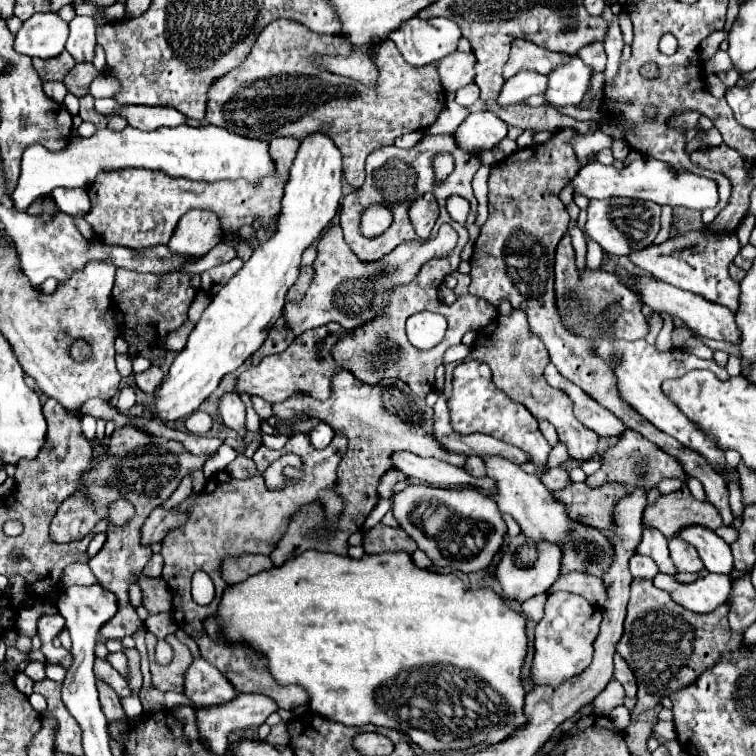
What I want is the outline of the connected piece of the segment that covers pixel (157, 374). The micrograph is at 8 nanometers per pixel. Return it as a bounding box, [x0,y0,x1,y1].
[134,365,164,393]

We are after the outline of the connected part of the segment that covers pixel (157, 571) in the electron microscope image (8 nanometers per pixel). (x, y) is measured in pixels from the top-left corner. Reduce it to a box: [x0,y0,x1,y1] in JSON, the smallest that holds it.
[142,555,164,577]

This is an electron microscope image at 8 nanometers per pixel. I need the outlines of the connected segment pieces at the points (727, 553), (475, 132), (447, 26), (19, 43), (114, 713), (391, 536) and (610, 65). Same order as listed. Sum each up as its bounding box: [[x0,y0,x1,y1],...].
[[676,525,734,573],[456,111,508,155],[388,19,462,65],[14,13,68,59],[98,683,126,723],[364,523,416,555],[604,19,624,85]]

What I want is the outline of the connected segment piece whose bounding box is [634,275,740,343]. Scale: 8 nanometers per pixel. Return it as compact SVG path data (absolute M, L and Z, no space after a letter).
M650 275L638 277L634 287L636 287L636 293L640 295L642 303L648 305L654 313L682 319L692 331L696 331L696 333L702 335L702 337L716 339L716 341L730 341L730 343L736 343L736 339L740 339L740 335L736 335L736 323L734 323L734 319L732 319L732 311L730 311L728 307L724 307L724 305L706 301L706 299L702 299L702 297L696 295L696 293L682 291L682 289L672 287L672 285L664 283L664 281L658 281L658 279L650 277Z

